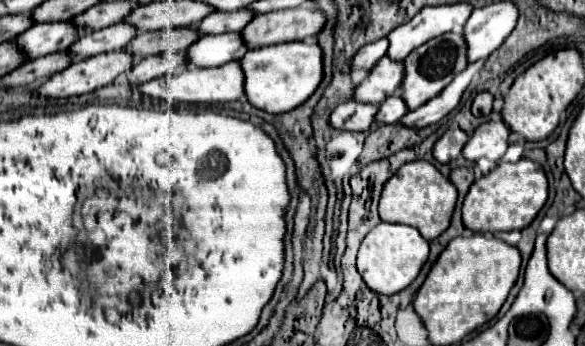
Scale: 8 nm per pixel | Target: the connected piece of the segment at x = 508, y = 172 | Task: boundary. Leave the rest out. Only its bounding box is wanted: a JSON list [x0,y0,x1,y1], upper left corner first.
[463,159,547,233]

